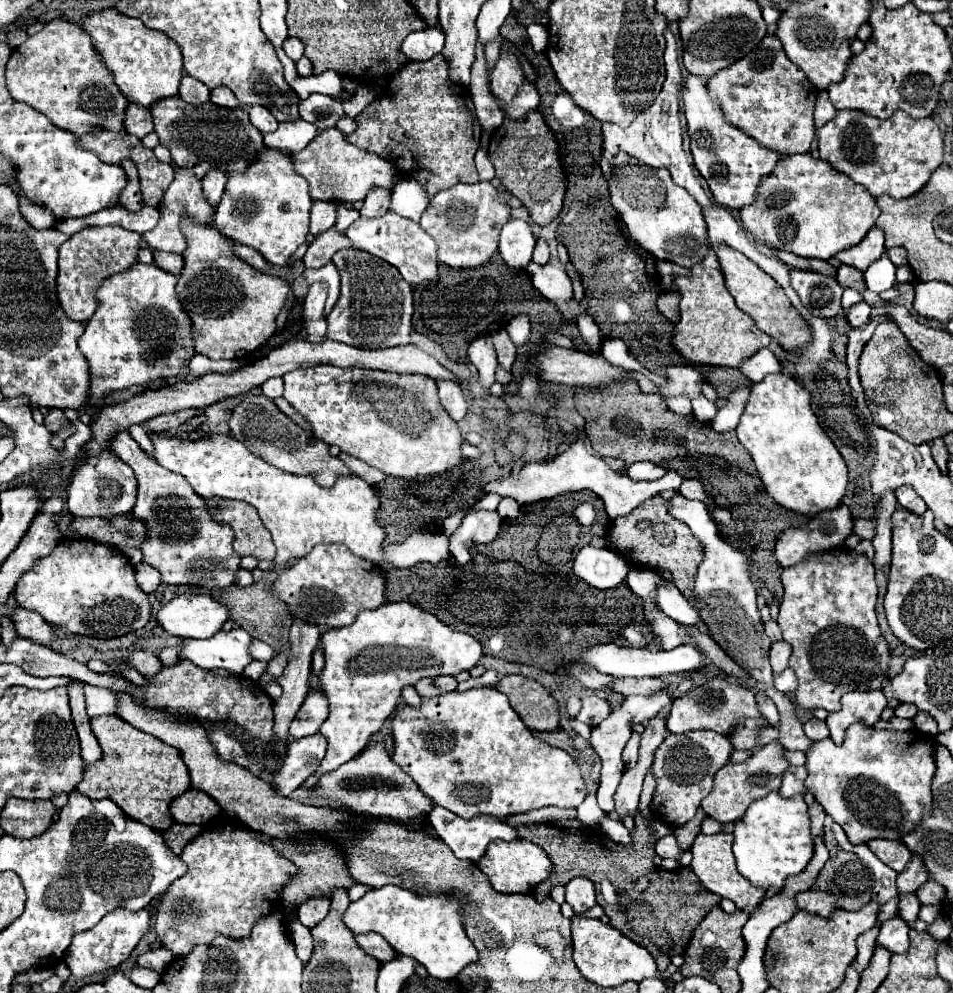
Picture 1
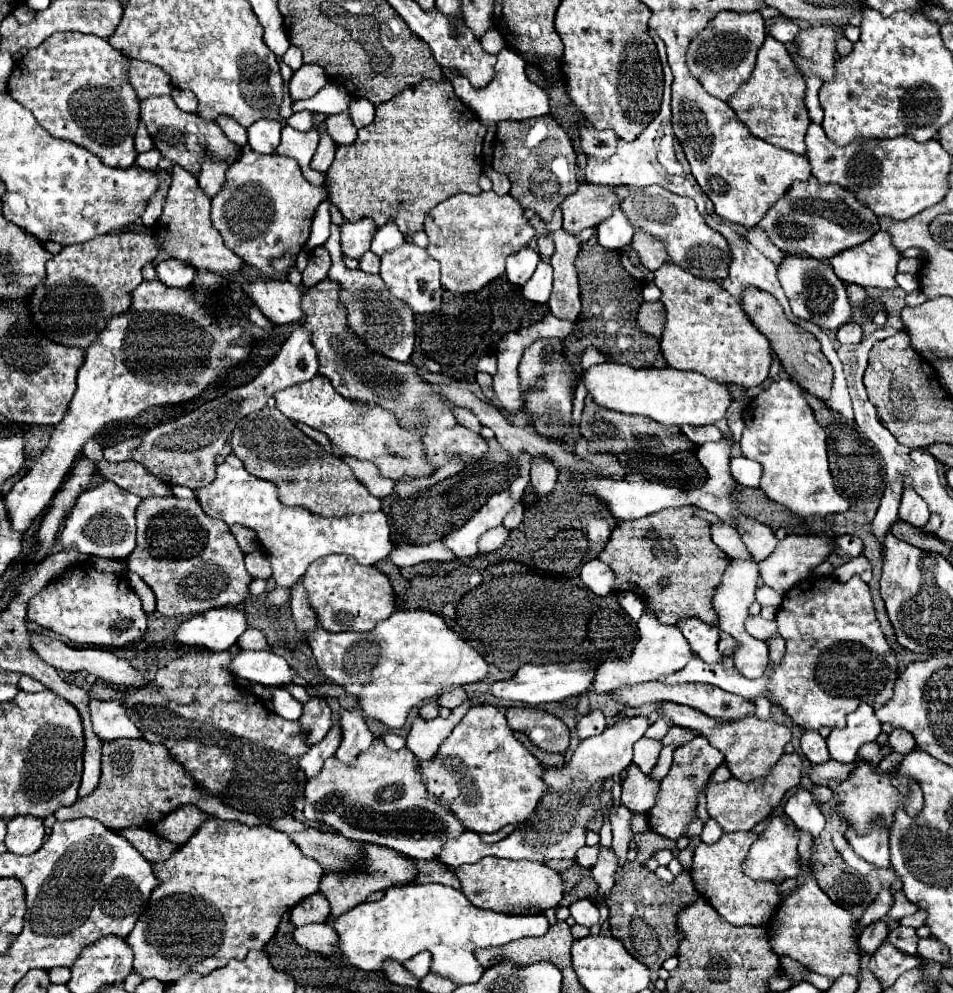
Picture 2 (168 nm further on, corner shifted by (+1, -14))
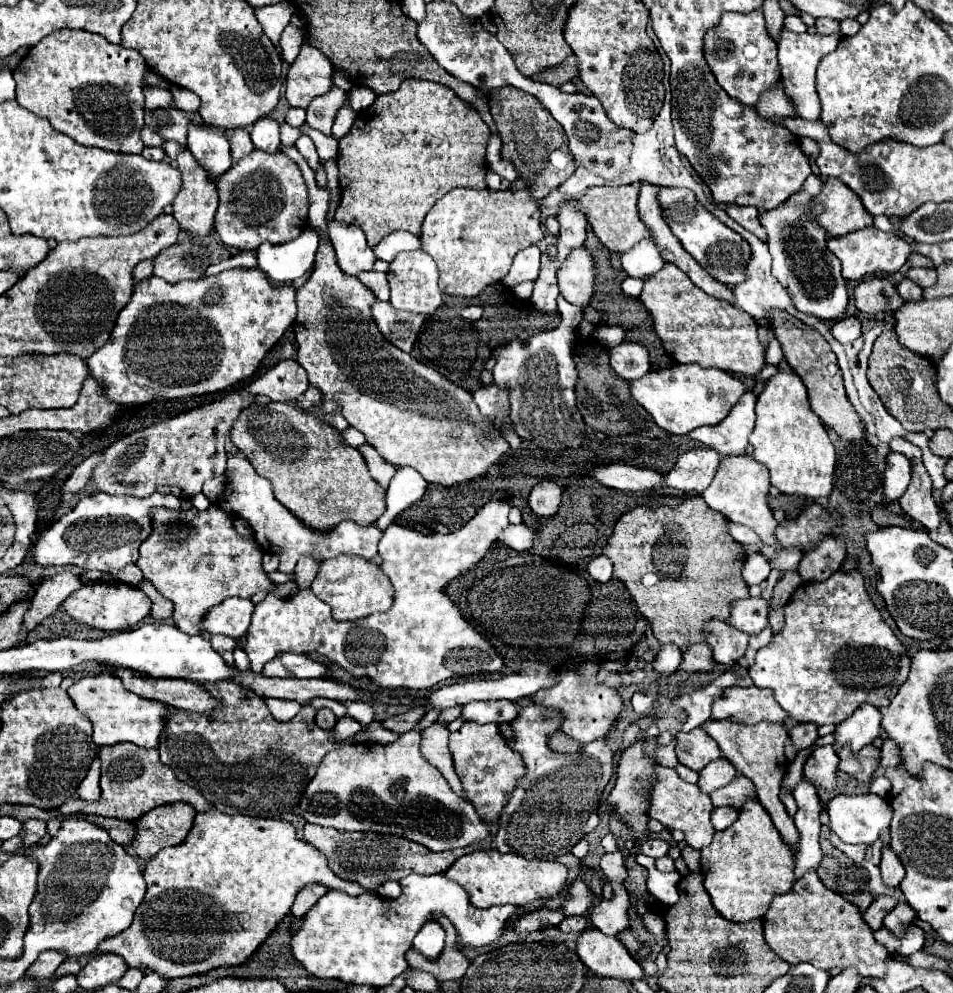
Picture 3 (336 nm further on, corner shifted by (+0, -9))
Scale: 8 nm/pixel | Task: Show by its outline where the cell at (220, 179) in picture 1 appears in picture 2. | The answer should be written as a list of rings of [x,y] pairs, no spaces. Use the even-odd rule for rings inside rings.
[[[205,159],[205,161],[203,161],[201,173],[199,173],[197,181],[199,181],[201,191],[203,191],[207,197],[213,199],[213,197],[221,191],[223,183],[225,183],[225,171],[227,171],[227,167],[229,167],[227,163],[215,161],[215,159]]]

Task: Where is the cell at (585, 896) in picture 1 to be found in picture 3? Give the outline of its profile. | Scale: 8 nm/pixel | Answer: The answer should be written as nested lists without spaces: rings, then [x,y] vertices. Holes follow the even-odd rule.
[[[614,888],[612,900],[600,900],[590,910],[591,924],[604,934],[616,936],[622,930],[628,930],[630,926],[628,908],[630,908],[630,896],[626,888]]]

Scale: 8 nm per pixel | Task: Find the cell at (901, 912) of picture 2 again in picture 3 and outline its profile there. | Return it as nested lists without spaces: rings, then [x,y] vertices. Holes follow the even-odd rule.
[[[898,902],[898,906],[884,918],[884,928],[894,932],[894,936],[904,936],[908,926],[914,922],[916,914],[910,906],[906,906],[906,902]]]

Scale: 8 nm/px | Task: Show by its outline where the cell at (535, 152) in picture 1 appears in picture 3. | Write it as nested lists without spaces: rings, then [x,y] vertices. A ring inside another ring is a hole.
[[[514,86],[492,90],[490,102],[492,102],[490,112],[502,138],[502,156],[516,166],[520,178],[532,182],[528,188],[530,194],[536,200],[542,200],[552,190],[556,190],[564,180],[568,180],[576,170],[562,126],[538,102],[538,98]]]

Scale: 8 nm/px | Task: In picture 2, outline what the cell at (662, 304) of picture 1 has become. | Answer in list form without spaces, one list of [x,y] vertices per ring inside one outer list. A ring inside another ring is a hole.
[[[661,301],[643,303],[639,309],[639,315],[637,315],[637,323],[645,333],[659,339],[663,335],[663,327],[665,327],[665,307],[661,307]]]

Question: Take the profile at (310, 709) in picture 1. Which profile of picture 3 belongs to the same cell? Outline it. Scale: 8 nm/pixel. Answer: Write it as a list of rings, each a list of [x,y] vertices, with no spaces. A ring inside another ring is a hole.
[[[322,708],[322,710],[318,710],[318,714],[316,714],[316,724],[320,726],[320,728],[324,728],[324,730],[332,730],[334,728],[334,724],[336,724],[336,716],[334,716],[334,712],[332,710],[328,710],[328,708]]]

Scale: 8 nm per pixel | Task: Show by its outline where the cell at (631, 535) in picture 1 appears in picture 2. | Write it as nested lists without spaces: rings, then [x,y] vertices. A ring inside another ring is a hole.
[[[691,507],[663,509],[629,523],[619,523],[611,531],[609,543],[599,553],[599,559],[615,571],[617,589],[637,593],[645,601],[645,605],[655,611],[661,623],[675,625],[681,617],[697,617],[709,625],[717,623],[717,615],[711,607],[711,597],[729,563],[729,557],[723,551],[719,551],[719,547],[711,541],[709,521],[695,517]]]

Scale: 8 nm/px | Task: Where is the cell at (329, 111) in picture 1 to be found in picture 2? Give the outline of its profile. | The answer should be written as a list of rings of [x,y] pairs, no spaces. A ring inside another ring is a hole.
[[[301,111],[301,113],[293,113],[287,121],[293,129],[297,131],[311,131],[313,127],[313,113],[311,111]]]

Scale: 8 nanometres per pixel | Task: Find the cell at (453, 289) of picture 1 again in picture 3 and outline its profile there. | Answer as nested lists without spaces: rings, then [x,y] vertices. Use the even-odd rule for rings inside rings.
[[[500,282],[490,284],[476,298],[444,296],[442,306],[430,318],[432,320],[426,322],[426,328],[420,332],[410,354],[418,362],[430,362],[434,370],[468,392],[474,392],[482,386],[480,372],[484,370],[484,362],[500,344],[508,344],[514,338],[528,338],[530,334],[552,330],[560,324],[560,314],[534,310],[528,300],[516,298],[512,290]]]

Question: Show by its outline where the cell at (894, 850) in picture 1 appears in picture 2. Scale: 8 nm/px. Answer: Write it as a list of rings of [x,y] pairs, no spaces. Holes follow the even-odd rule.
[[[853,829],[845,831],[845,839],[853,847],[853,851],[865,861],[877,865],[879,869],[891,869],[889,859],[889,831],[873,829],[869,835],[855,835]]]

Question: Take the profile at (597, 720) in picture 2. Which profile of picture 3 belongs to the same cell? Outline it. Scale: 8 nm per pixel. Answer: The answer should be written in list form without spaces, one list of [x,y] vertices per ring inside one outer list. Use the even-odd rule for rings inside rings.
[[[576,668],[560,670],[558,682],[550,690],[538,690],[538,694],[528,696],[528,700],[532,704],[544,706],[548,710],[560,712],[562,714],[560,730],[564,730],[564,734],[568,734],[578,744],[588,744],[598,738],[606,738],[624,708],[622,696],[618,694],[616,688],[608,688],[606,684],[598,682],[596,678],[582,680],[580,672]]]

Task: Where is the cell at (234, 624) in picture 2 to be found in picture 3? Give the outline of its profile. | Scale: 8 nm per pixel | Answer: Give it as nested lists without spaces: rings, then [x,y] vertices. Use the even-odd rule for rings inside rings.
[[[226,598],[224,602],[220,602],[218,606],[214,606],[204,622],[202,628],[208,634],[226,634],[232,638],[240,638],[246,634],[248,626],[250,626],[250,618],[254,612],[254,604],[248,598]]]

